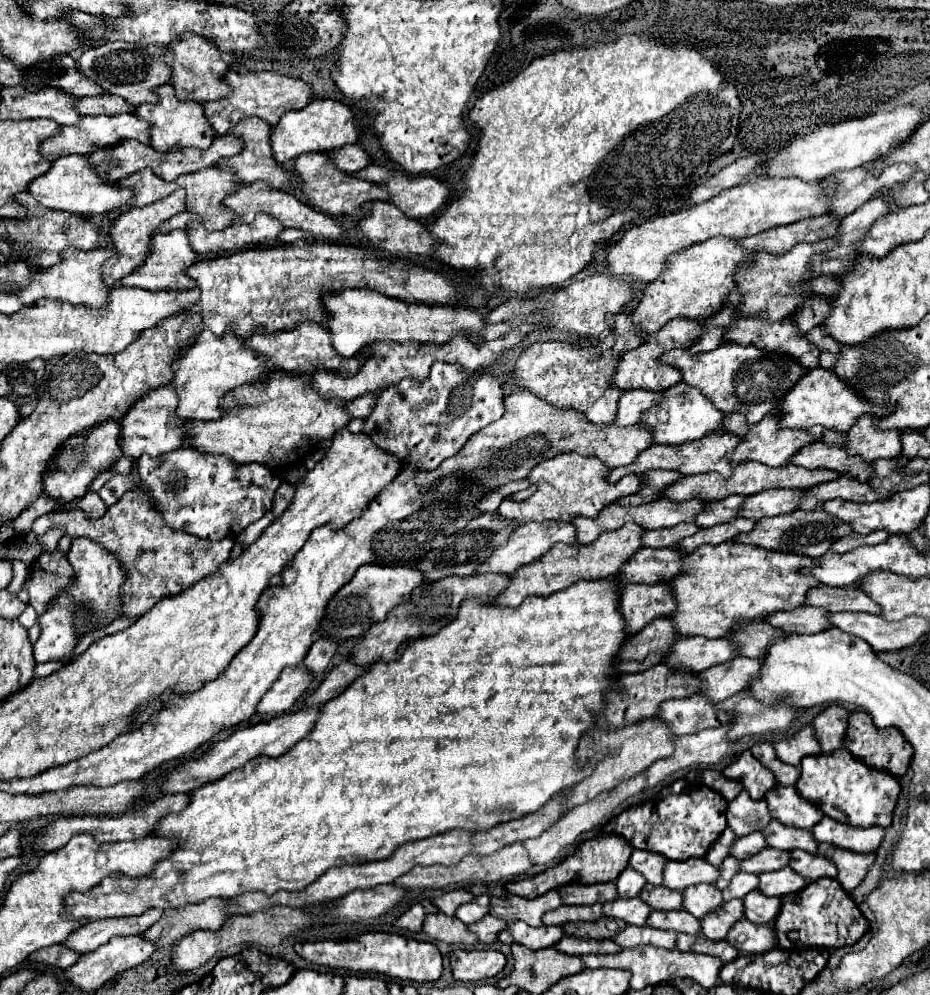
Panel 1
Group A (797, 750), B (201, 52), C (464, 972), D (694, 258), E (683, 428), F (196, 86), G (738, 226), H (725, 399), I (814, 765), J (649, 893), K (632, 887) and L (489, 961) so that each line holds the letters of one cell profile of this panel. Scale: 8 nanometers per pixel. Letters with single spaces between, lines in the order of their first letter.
A
B F
C L
D
E
G
H
I
J
K

